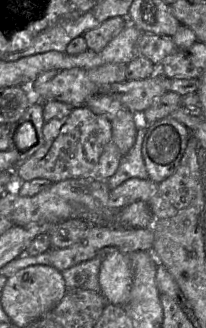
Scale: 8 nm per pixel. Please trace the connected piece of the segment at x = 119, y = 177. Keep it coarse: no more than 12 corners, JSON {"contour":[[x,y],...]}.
{"contour":[[138,122],[136,139],[107,179],[110,190],[130,178],[147,179],[142,144],[147,124]]}

